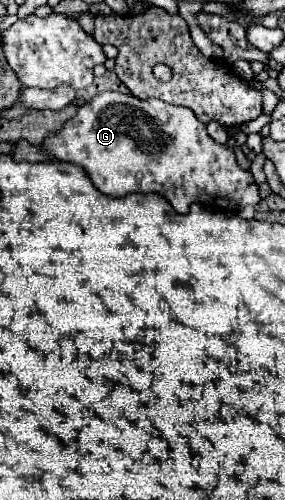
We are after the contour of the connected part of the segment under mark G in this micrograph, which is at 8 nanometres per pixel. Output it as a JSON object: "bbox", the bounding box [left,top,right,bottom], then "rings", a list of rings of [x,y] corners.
{"bbox":[43,92,261,214],"rings":[[[121,92],[97,94],[95,98],[85,102],[71,120],[67,120],[61,132],[49,136],[43,142],[43,148],[59,160],[83,166],[93,184],[107,196],[155,192],[167,198],[179,214],[187,214],[189,206],[195,202],[219,210],[237,212],[243,206],[255,206],[261,200],[253,174],[237,164],[235,154],[227,144],[215,142],[207,134],[205,124],[189,108],[173,106],[157,98],[139,100],[131,94]]]}

